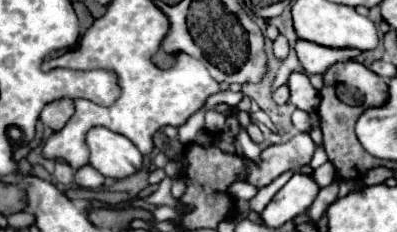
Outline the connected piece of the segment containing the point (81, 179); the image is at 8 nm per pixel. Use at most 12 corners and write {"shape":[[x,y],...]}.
{"shape":[[93,166],[75,172],[75,184],[83,188],[101,188],[103,174]]}

